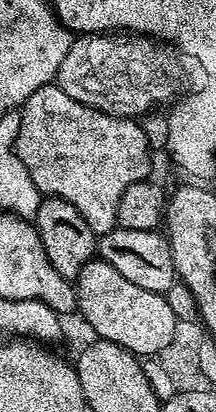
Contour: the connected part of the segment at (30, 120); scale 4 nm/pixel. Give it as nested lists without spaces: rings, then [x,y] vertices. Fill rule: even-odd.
[[[54,83],[34,91],[19,114],[16,154],[22,159],[26,171],[30,171],[30,179],[34,179],[34,187],[38,187],[40,194],[74,203],[82,219],[86,219],[98,235],[117,228],[118,199],[122,199],[122,191],[126,191],[130,183],[149,180],[151,174],[148,172],[152,169],[152,153],[148,150],[148,137],[141,122],[131,117],[112,117],[86,103],[78,103],[78,99],[70,99],[70,95]]]

